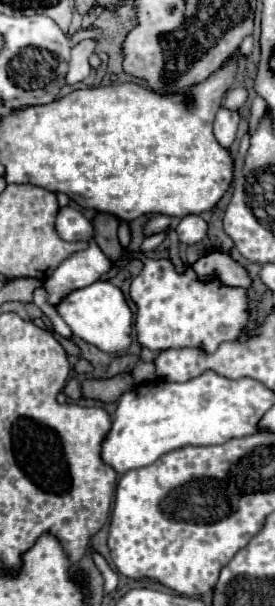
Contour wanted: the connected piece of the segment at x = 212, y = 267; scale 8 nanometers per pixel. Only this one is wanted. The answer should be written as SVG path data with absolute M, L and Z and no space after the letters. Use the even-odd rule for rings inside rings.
M218 251L208 253L206 257L200 257L192 267L200 275L200 279L218 275L222 283L234 285L234 287L250 287L252 283L248 271L226 253L218 253Z

